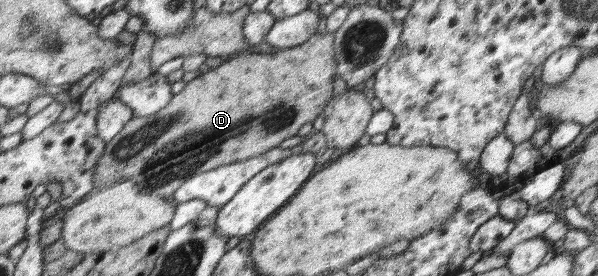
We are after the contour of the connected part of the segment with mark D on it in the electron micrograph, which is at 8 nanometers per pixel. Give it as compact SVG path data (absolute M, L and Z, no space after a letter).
M317 33L306 43L295 48L279 49L275 54L236 55L187 83L175 101L160 113L150 117L134 117L124 131L108 144L103 159L96 166L98 188L133 178L144 193L171 199L190 177L259 156L279 147L278 143L282 143L280 139L298 135L304 125L313 123L323 113L326 101L332 98L332 81L336 75L334 34Z

